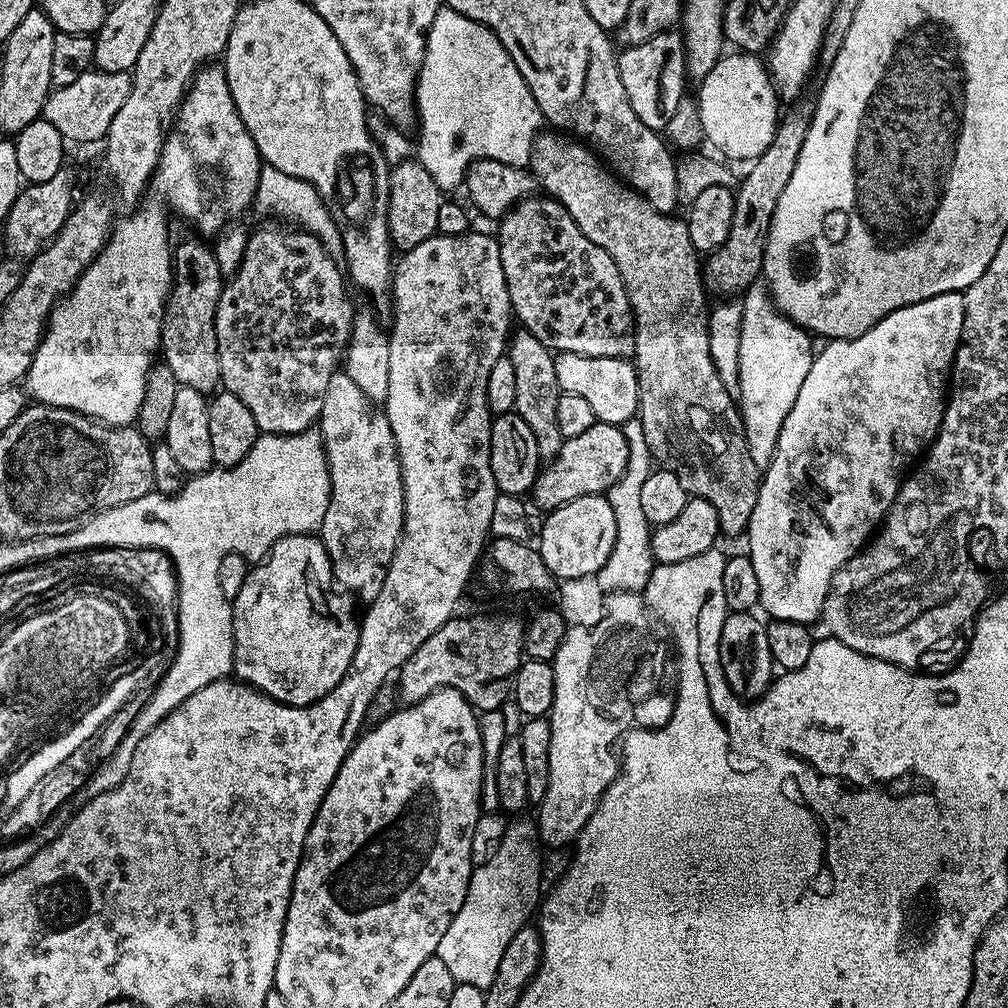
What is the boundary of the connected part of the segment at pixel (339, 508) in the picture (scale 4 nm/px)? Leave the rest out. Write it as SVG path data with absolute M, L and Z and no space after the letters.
M344 370L336 371L330 378L328 390L322 397L318 424L322 429L332 483L332 497L318 534L328 547L328 559L334 565L334 580L341 589L349 588L352 592L360 592L363 588L375 589L388 572L400 535L404 532L404 479L396 439L388 425L387 415L374 407Z

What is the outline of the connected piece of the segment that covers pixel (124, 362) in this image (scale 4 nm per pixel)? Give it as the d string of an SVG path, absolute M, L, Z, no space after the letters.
M140 208L137 212L130 213L125 220L118 221L116 229L111 229L110 235L104 241L103 247L97 253L95 259L81 271L76 283L72 285L67 295L48 313L46 327L40 337L40 343L36 345L36 353L32 355L32 361L28 367L28 375L22 381L23 391L31 399L33 396L36 399L33 401L40 406L74 410L84 416L89 416L92 420L99 420L100 423L109 426L135 425L140 415L144 395L148 389L148 378L154 368L154 365L152 365L152 352L159 353L162 348L160 335L164 329L164 309L173 284L174 244L172 248L171 242L168 241L168 224L164 221L163 210L160 208Z

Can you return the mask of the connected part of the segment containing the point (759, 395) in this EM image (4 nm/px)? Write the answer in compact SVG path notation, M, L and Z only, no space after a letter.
M771 309L761 313L743 312L741 318L740 344L740 393L738 407L740 418L744 422L744 437L750 450L750 458L761 470L767 468L772 456L776 453L776 443L780 437L782 426L798 398L798 390L802 390L802 382L806 382L806 374L810 374L810 366L814 359L813 337L805 329L791 326L789 321L778 317Z

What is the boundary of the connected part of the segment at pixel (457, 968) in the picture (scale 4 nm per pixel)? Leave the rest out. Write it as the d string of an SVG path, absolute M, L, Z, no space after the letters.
M516 820L505 830L504 837L500 840L500 845L489 854L488 861L486 861L485 864L477 863L475 867L473 867L466 898L462 902L458 914L454 914L454 922L450 922L450 926L446 926L446 934L442 934L442 942L438 942L438 950L436 951L436 955L439 956L440 960L446 962L446 970L450 970L450 974L456 979L457 984L474 986L481 990L488 989L491 983L494 982L495 974L498 973L498 964L502 961L506 946L510 944L510 940L514 938L514 934L517 934L520 928L529 923L530 919L528 919L528 915L530 915L531 912L533 915L534 909L537 907L538 901L542 896L542 891L540 892L540 852L536 849L536 844L538 845L537 825L533 823L533 821L531 824L528 820Z

